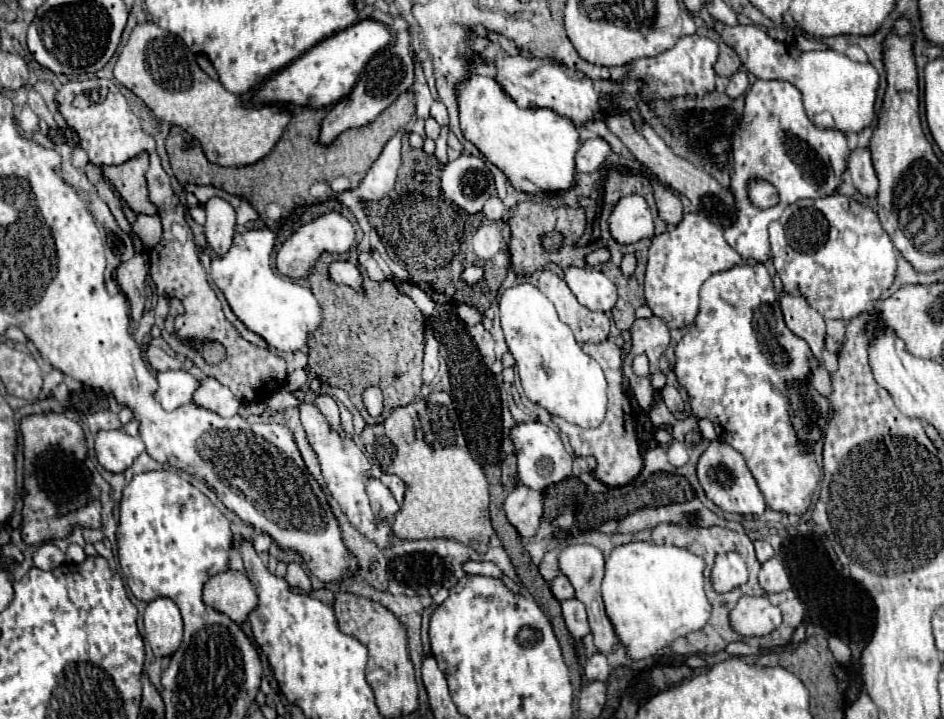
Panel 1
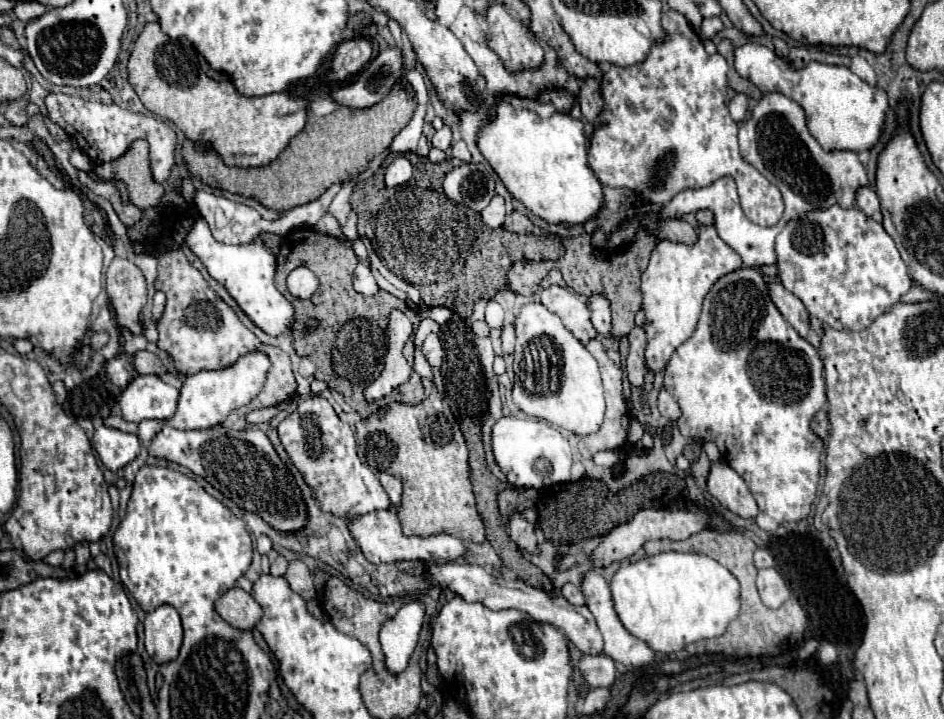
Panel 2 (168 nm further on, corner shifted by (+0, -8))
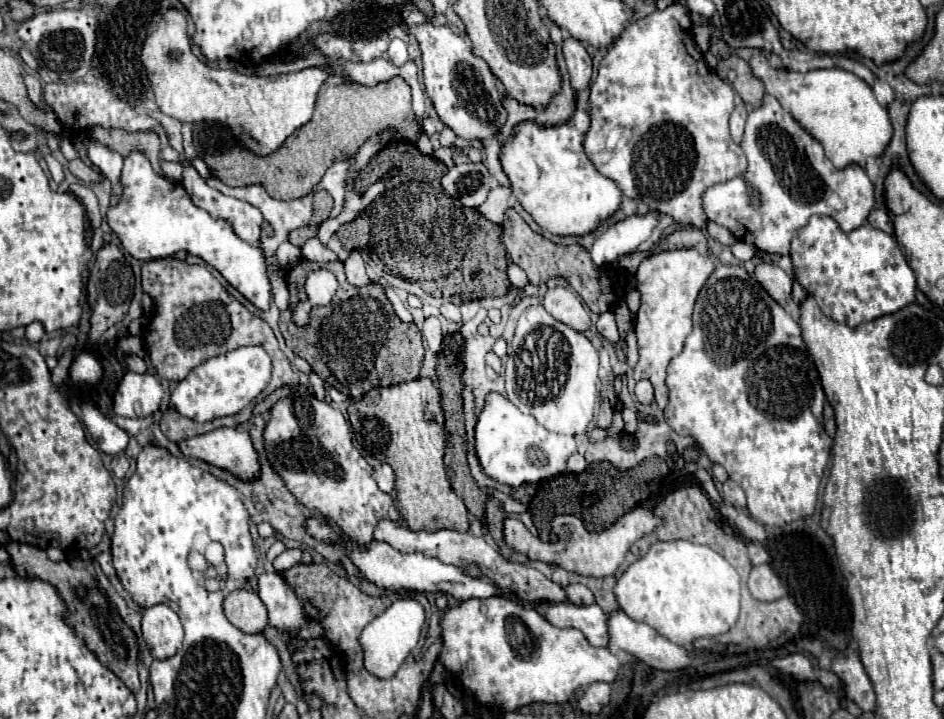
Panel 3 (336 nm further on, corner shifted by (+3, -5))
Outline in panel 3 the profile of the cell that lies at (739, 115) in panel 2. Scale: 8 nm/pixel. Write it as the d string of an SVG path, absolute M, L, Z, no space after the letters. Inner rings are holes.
M737 106L731 114L731 138L741 144L743 140L743 130L745 130L745 120L747 120L747 110L745 106Z

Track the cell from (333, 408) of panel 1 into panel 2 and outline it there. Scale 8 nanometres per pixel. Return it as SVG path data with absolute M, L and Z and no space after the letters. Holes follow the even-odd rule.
M314 395L310 399L304 399L296 405L296 409L278 425L278 435L282 445L286 447L290 459L294 461L294 465L302 471L306 483L310 487L314 487L316 497L322 503L322 509L334 515L340 515L340 509L350 509L352 513L370 513L376 509L390 509L390 499L384 491L384 487L380 485L378 477L374 475L374 471L370 471L366 464L363 463L356 453L356 439L354 439L354 431L342 423L336 415L336 411L332 409L332 405L328 403L326 397L322 395Z

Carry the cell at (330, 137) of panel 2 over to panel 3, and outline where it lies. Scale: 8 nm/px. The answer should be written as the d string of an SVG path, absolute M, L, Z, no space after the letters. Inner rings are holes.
M331 67L325 68L325 71L330 76L319 90L315 116L303 128L299 128L299 132L293 132L287 138L287 144L283 144L283 148L275 150L271 156L257 156L243 148L225 124L193 124L193 144L197 154L211 168L211 174L227 186L263 184L267 192L271 192L271 196L277 200L295 200L311 192L311 188L323 178L325 170L335 162L335 158L341 160L355 154L367 138L389 126L399 126L405 140L417 142L421 124L417 122L417 116L411 108L411 88L401 76L379 82L375 86L365 86ZM299 172L305 172L303 180L299 180Z

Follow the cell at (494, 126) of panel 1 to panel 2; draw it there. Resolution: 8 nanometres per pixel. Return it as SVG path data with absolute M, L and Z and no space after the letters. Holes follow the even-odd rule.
M498 101L494 105L492 117L478 129L478 149L484 155L484 159L490 163L490 167L498 173L504 187L510 191L514 199L526 205L528 211L532 211L536 217L546 219L548 223L584 223L586 219L594 217L604 201L602 197L602 185L590 171L586 163L586 135L582 131L582 123L566 113L554 113L548 119L538 117L534 111L526 109L514 109L508 101Z

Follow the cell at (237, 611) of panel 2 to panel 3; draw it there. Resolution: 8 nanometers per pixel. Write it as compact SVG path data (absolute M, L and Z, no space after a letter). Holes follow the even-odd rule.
M235 590L227 594L223 608L227 620L247 634L259 634L269 626L267 608L253 590Z

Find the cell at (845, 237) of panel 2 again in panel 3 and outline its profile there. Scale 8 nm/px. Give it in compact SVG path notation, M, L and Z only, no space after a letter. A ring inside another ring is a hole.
M811 216L807 228L803 228L803 232L799 232L799 236L795 236L795 240L791 242L791 258L793 258L793 272L799 284L809 294L815 296L817 304L821 306L821 312L831 320L847 324L851 328L859 326L861 322L875 320L883 314L893 314L915 302L917 292L915 272L909 268L897 242L889 234L871 228L869 224L857 228L855 232L845 234L839 232L839 226L829 216Z

